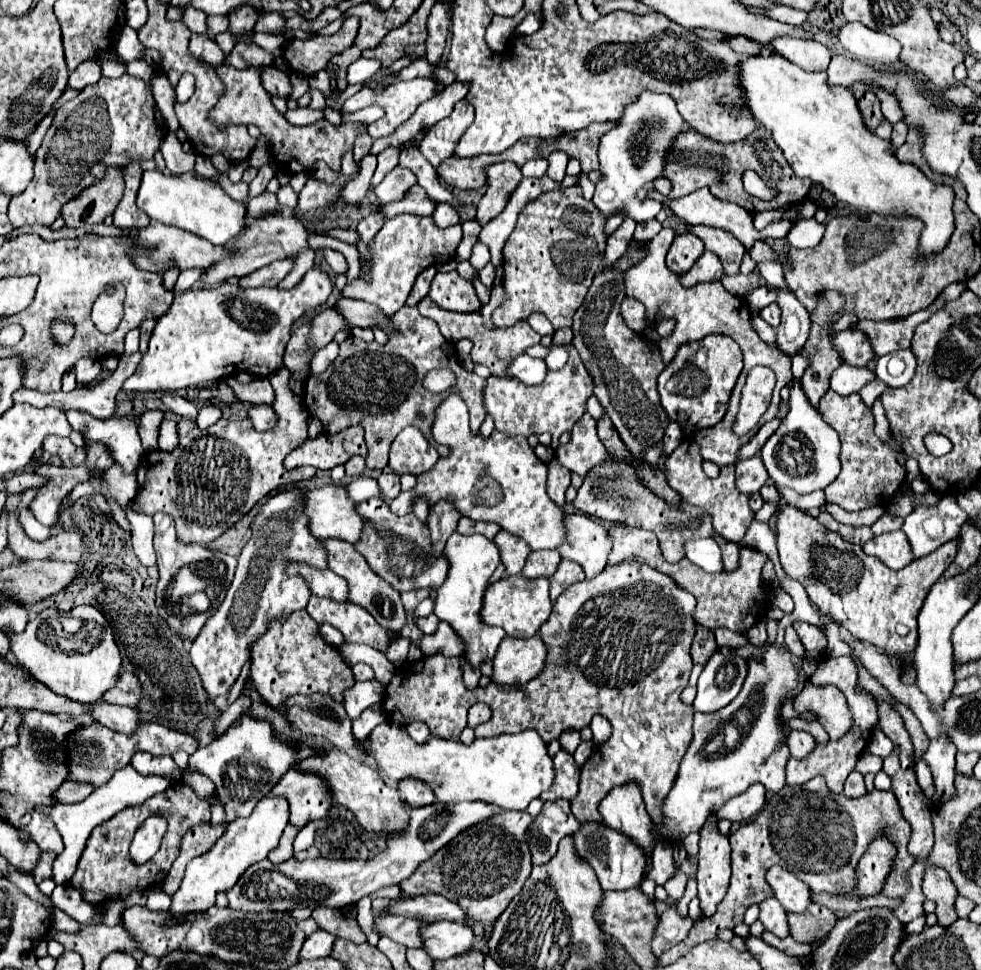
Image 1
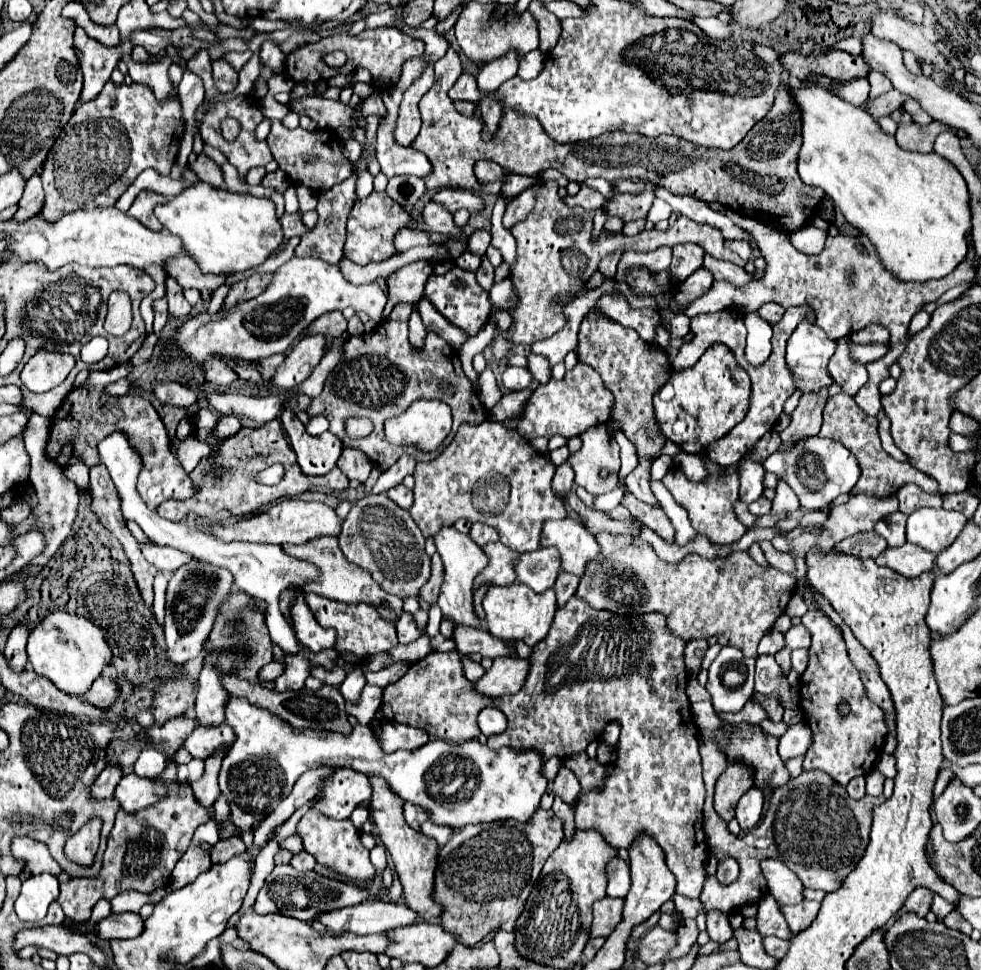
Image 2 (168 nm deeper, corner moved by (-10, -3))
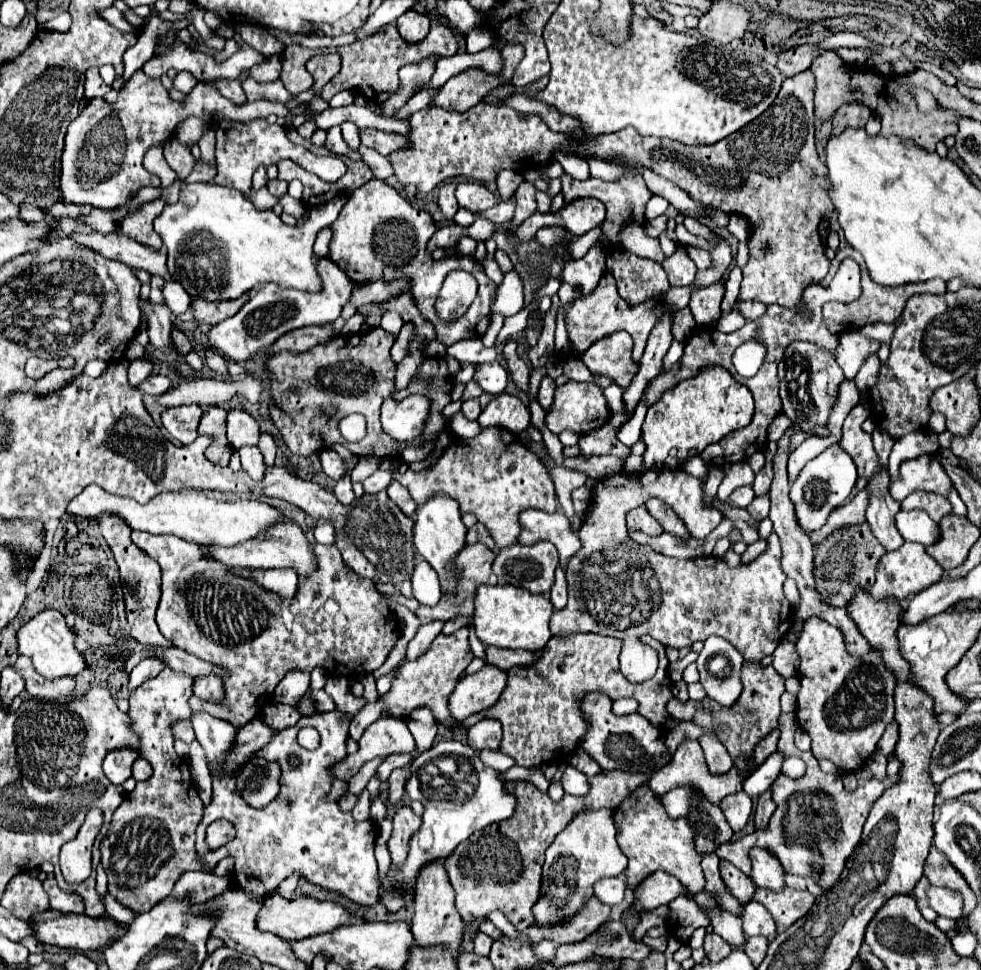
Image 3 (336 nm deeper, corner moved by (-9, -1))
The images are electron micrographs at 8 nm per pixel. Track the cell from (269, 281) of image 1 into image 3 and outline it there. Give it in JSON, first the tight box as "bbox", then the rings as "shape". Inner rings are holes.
{"bbox":[192,293,248,325],"shape":[[[244,293],[238,299],[228,299],[228,301],[206,301],[206,299],[194,299],[192,307],[194,307],[194,317],[200,323],[208,323],[208,325],[216,325],[222,319],[232,317],[234,313],[238,313],[238,307],[242,307],[242,303],[248,299],[248,293]]]}

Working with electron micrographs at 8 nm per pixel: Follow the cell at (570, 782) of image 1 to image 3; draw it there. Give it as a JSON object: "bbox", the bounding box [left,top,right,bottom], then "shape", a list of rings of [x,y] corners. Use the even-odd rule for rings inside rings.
{"bbox":[562,765,588,795],"shape":[[[566,765],[564,773],[562,773],[562,787],[570,795],[586,795],[586,791],[588,791],[588,777],[582,771],[578,771],[576,767]]]}

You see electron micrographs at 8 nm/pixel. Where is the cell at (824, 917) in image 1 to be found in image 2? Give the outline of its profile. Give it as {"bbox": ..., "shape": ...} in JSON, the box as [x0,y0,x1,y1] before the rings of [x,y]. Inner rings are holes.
{"bbox":[779,901,819,935],"shape":[[[801,901],[801,903],[795,903],[795,905],[783,905],[779,909],[785,915],[791,933],[795,935],[801,929],[807,929],[811,925],[811,921],[819,913],[819,903],[817,901]]]}

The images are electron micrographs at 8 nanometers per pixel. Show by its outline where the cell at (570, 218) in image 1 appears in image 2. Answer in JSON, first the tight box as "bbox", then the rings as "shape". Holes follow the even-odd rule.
{"bbox":[509,181,745,345],"shape":[[[537,181],[533,185],[535,189],[535,207],[533,211],[521,221],[519,225],[513,225],[509,231],[517,241],[517,259],[511,267],[511,281],[519,295],[519,305],[513,309],[513,325],[515,331],[511,331],[511,341],[515,345],[533,345],[535,341],[543,341],[551,335],[555,335],[559,329],[565,327],[563,307],[559,303],[553,303],[553,299],[561,293],[579,295],[583,293],[585,281],[597,271],[599,261],[617,251],[653,251],[661,245],[677,245],[677,243],[695,243],[705,249],[705,253],[713,255],[715,259],[731,261],[739,267],[745,265],[745,261],[723,247],[723,235],[719,229],[713,229],[709,225],[699,225],[691,221],[689,217],[681,215],[679,219],[667,229],[667,231],[643,231],[635,237],[609,235],[601,233],[601,237],[591,243],[591,227],[593,227],[593,213],[585,211],[583,207],[567,207],[561,203],[557,195],[557,183],[555,181]]]}

